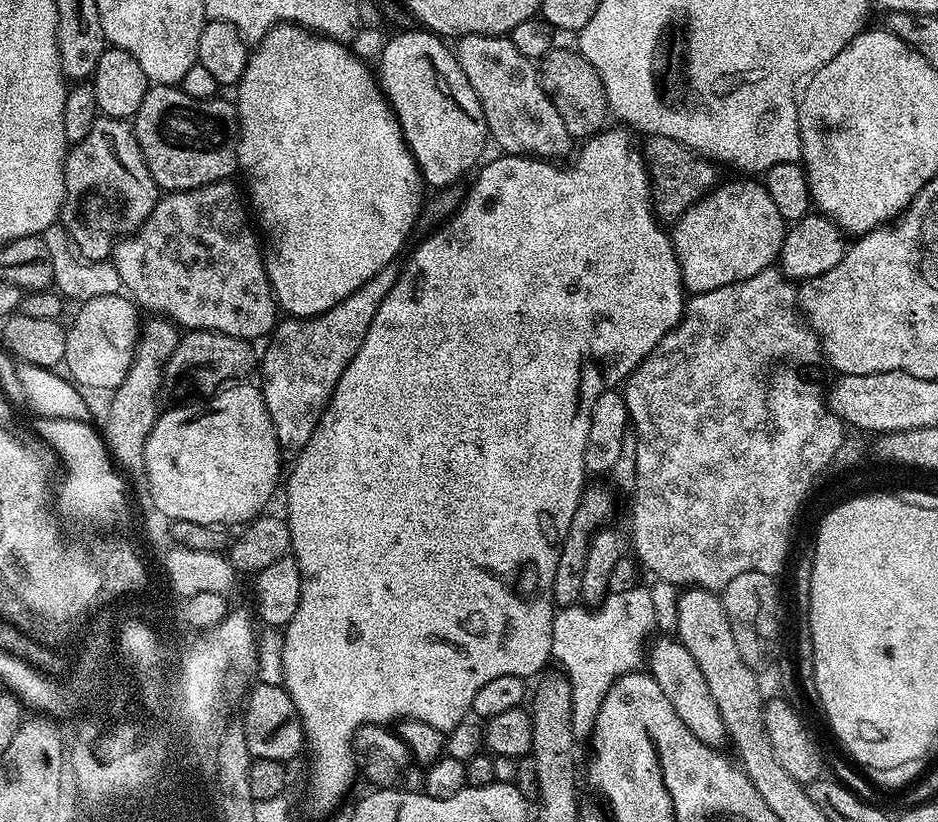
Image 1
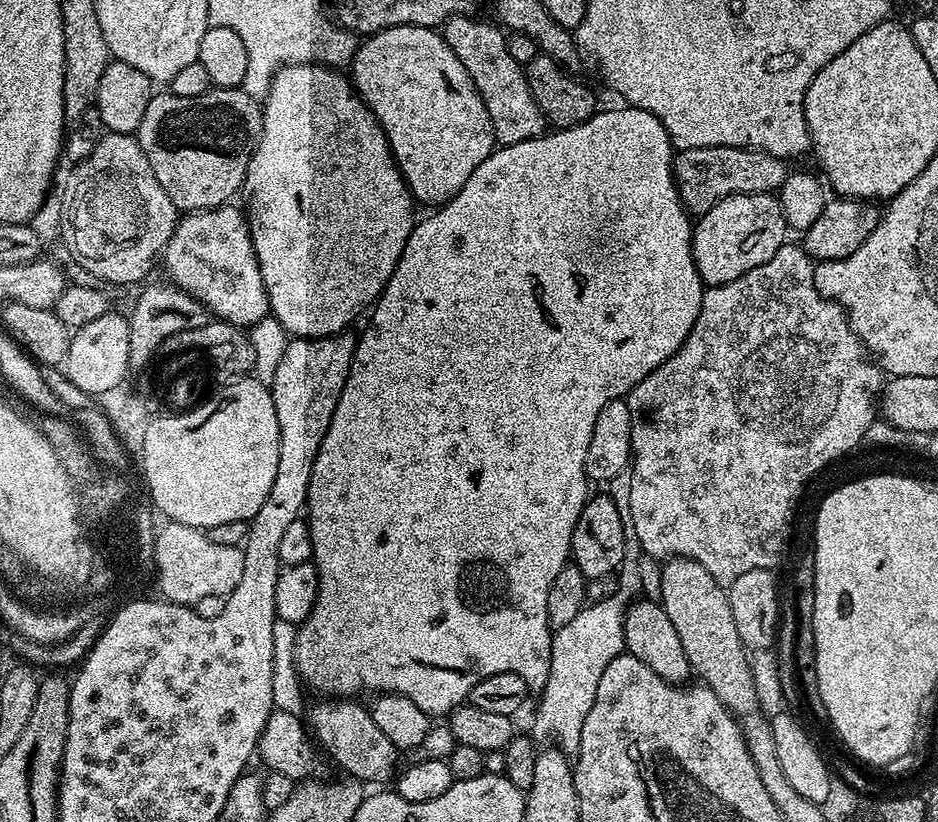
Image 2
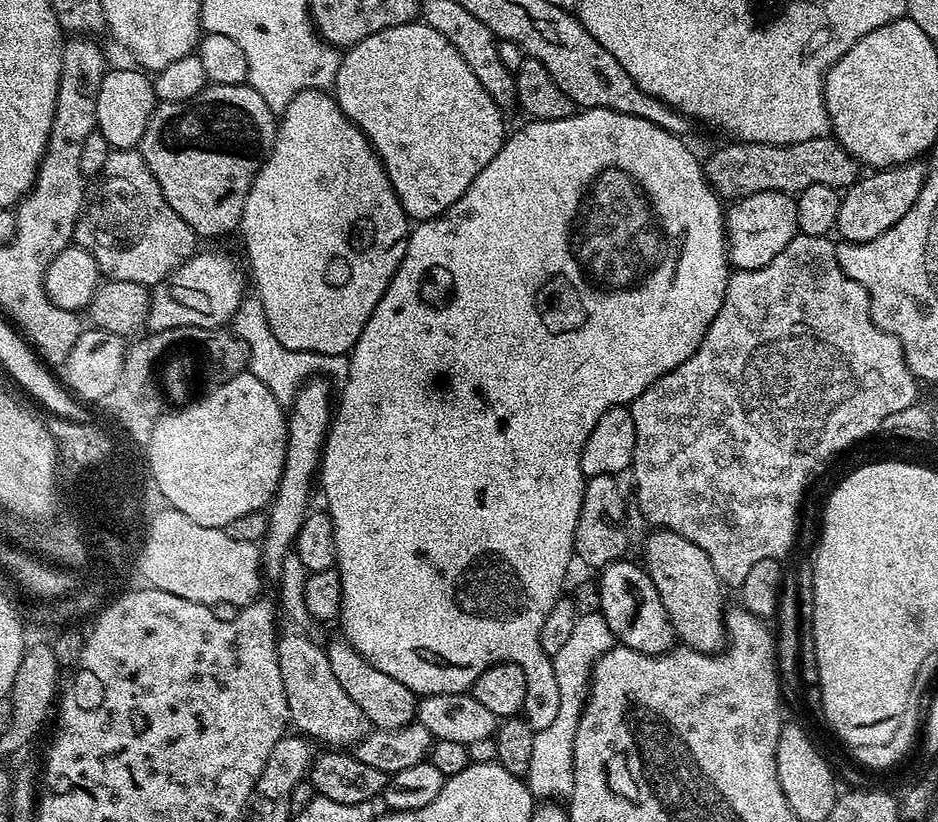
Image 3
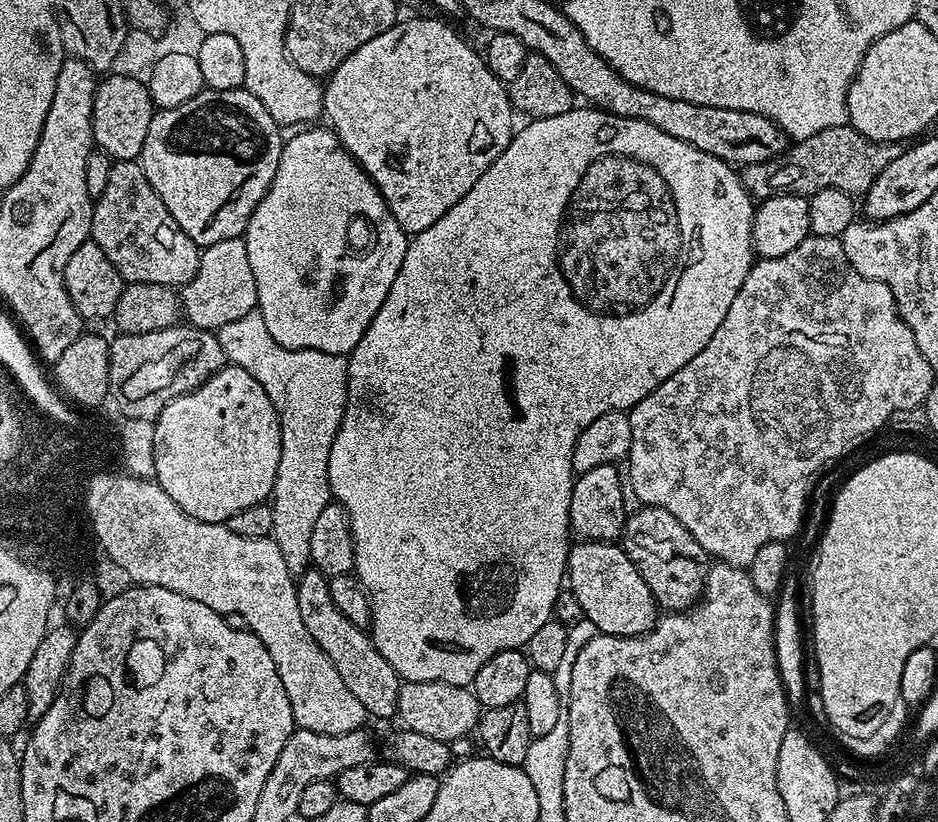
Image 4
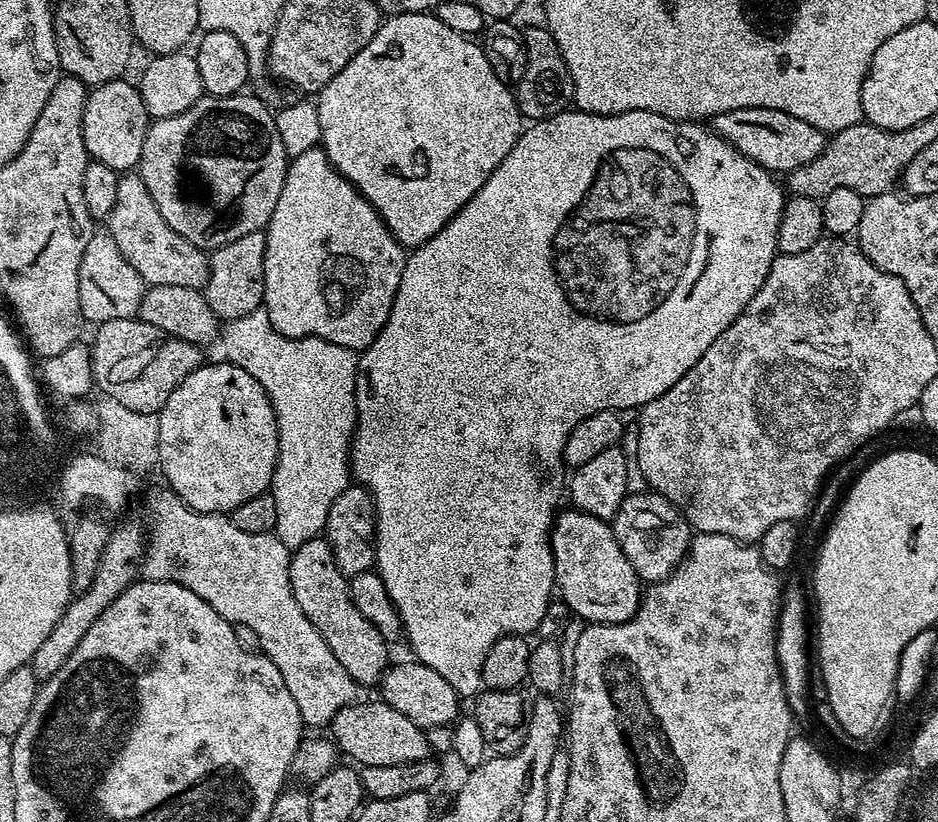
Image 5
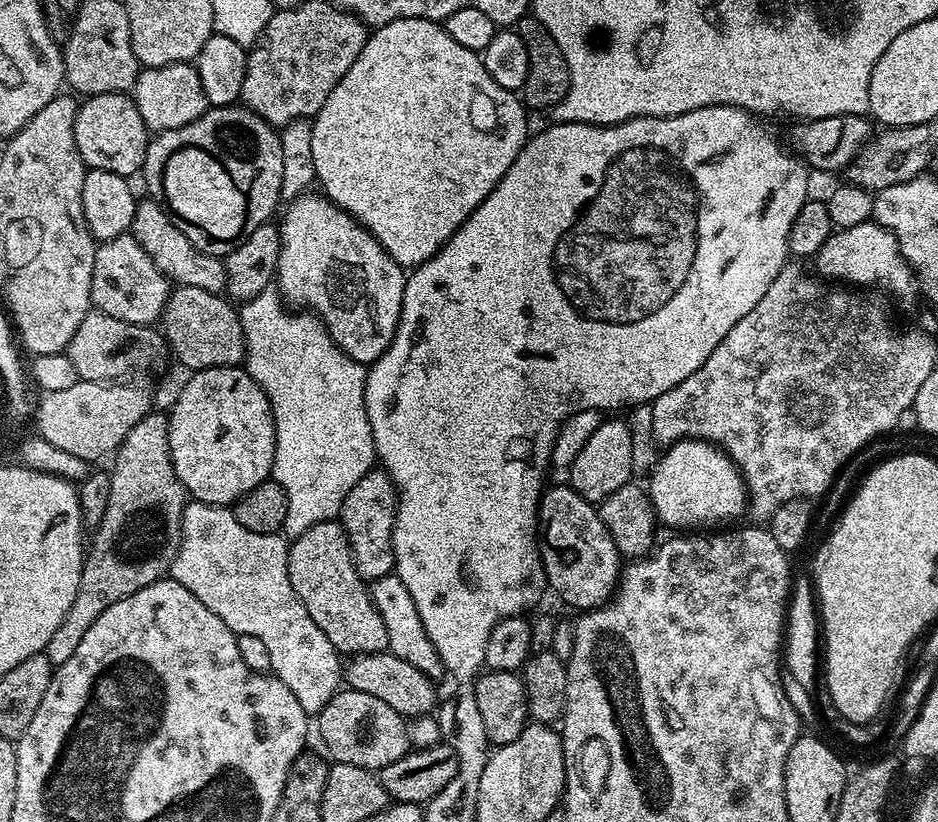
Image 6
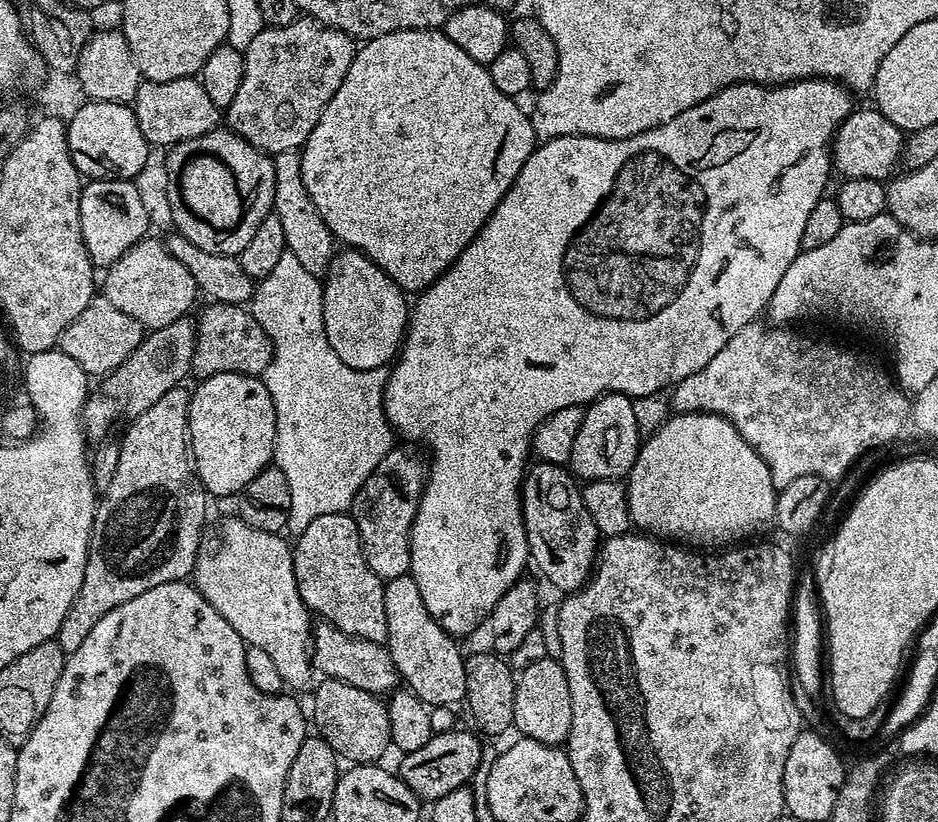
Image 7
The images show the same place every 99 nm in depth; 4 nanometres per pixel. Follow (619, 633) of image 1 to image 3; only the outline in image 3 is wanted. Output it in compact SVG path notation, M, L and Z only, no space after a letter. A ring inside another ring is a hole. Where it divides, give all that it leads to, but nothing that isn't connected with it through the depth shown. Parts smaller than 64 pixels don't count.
M597 611L577 615L570 639L562 646L562 650L558 650L558 654L552 657L554 678L558 681L558 694L561 696L558 701L558 715L554 717L553 724L536 732L534 750L530 754L530 770L526 775L528 788L537 801L548 802L553 798L560 798L556 796L571 797L574 790L574 734L578 734L578 722L584 713L584 704L588 701L588 685L592 679L592 669L600 661L602 654L609 652L612 647L614 647L614 637L610 626L606 626L606 618Z

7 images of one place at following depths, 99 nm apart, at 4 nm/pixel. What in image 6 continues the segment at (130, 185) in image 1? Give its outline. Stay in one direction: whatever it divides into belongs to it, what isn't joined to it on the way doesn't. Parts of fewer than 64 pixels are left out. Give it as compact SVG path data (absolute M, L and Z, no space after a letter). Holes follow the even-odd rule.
M151 198L141 199L137 203L130 235L142 246L142 250L146 250L146 254L150 254L154 266L158 266L158 270L162 270L162 274L168 277L173 285L189 284L198 286L198 290L217 294L227 289L225 261L219 256L211 256L198 250L198 246L194 246L190 238L186 238L186 234L182 234L182 230L178 230L178 226L170 222L162 206L158 206Z

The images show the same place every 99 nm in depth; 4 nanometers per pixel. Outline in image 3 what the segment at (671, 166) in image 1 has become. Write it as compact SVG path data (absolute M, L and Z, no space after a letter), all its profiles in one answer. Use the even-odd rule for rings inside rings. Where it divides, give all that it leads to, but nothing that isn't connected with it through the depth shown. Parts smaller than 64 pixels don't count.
M831 135L810 138L810 142L793 144L746 144L724 142L709 160L703 161L704 177L721 198L735 202L743 196L763 192L799 194L806 186L825 184L847 190L858 179L858 161Z

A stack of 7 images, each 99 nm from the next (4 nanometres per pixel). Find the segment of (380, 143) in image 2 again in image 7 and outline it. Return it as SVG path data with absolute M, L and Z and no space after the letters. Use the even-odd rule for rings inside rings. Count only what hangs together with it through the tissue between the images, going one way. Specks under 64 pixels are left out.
M355 250L337 251L322 283L324 286L324 333L330 346L334 346L334 354L338 354L342 362L354 368L383 368L391 365L400 351L404 334L408 330L410 300L404 289L399 288L390 278L390 274L382 271L371 258Z

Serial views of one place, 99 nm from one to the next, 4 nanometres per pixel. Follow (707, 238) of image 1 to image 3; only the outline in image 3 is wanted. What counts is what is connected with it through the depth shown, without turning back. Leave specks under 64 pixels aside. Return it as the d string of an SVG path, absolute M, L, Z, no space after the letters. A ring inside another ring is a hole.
M786 192L750 194L727 209L724 230L728 258L733 269L754 270L774 262L798 234L798 210L795 199ZM732 207L732 208L731 208Z

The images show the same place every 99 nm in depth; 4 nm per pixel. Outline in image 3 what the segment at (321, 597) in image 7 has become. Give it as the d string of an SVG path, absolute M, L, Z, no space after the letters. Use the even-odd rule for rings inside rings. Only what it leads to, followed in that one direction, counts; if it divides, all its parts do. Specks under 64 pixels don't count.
M343 638L332 640L326 644L330 670L334 670L334 678L338 678L342 690L350 694L354 706L366 714L369 725L373 729L382 731L398 730L406 727L416 720L416 709L418 707L418 696L411 692L408 684L398 682L395 678L390 678L390 674L382 674L362 654L353 650L352 645Z

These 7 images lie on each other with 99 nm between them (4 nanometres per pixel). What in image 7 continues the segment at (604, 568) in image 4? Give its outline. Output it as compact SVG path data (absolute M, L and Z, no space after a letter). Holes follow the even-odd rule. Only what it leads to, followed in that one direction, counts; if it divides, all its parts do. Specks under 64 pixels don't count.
M536 462L527 469L522 485L520 505L524 511L524 529L528 539L528 554L531 563L560 591L571 594L584 587L598 563L598 545L602 537L594 526L594 518L586 510L580 493L581 485L567 467L558 464Z

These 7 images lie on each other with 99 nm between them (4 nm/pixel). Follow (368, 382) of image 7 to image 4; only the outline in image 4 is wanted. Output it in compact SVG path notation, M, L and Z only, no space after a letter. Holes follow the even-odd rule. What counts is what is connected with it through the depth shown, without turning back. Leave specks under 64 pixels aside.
M260 311L242 314L234 322L226 322L216 332L216 342L223 359L233 368L246 370L262 390L266 390L266 398L274 402L274 410L278 414L280 433L282 434L282 458L278 458L278 474L274 478L274 486L270 503L274 514L271 540L282 550L282 558L286 561L286 570L294 578L309 571L312 564L310 554L310 538L314 534L314 522L318 522L318 514L326 510L333 499L332 488L328 485L328 459L330 446L340 429L342 414L348 401L348 356L326 354L322 350L294 350L286 346L278 346L274 338L270 338L270 330L266 330L266 322L262 322Z

